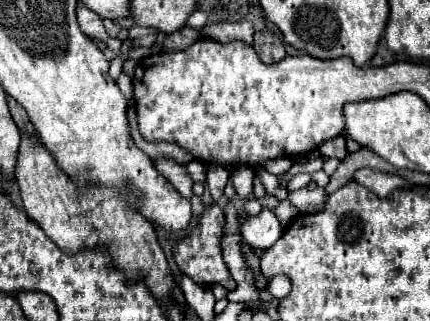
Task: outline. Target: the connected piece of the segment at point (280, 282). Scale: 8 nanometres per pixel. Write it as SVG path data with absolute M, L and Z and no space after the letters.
M279 275L275 279L269 279L265 290L269 291L275 299L283 299L291 291L291 281L285 279L283 275Z

